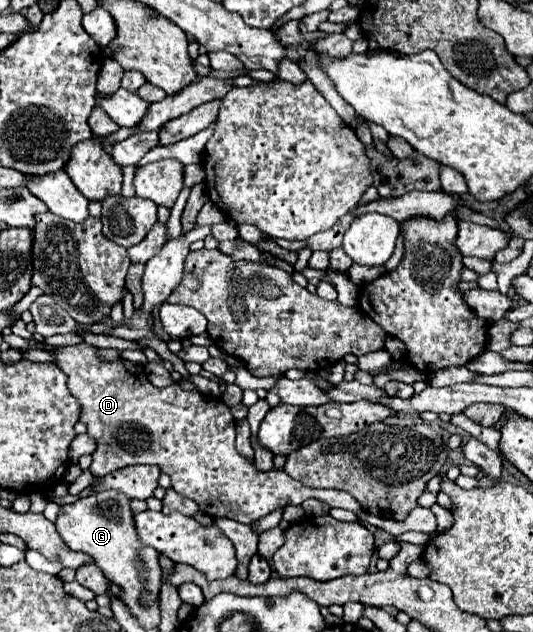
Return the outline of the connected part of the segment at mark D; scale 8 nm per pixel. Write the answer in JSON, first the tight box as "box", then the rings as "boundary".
{"box":[57,344,363,524],"boundary":[[[79,344],[65,346],[57,350],[57,366],[69,376],[69,390],[81,402],[83,412],[81,420],[87,424],[89,436],[97,440],[97,450],[93,452],[91,474],[107,476],[113,470],[131,466],[131,464],[155,464],[161,472],[171,476],[175,490],[191,498],[199,504],[199,510],[211,518],[229,518],[241,524],[253,524],[273,512],[279,506],[287,504],[303,504],[309,498],[319,498],[333,508],[345,508],[359,514],[363,508],[359,502],[341,490],[315,490],[297,480],[293,480],[287,472],[261,472],[247,458],[243,458],[235,448],[235,418],[229,406],[221,398],[205,396],[199,392],[183,390],[179,384],[171,384],[167,388],[157,388],[147,380],[145,370],[139,364],[129,360],[117,362],[101,362],[95,356],[95,346]]]}

